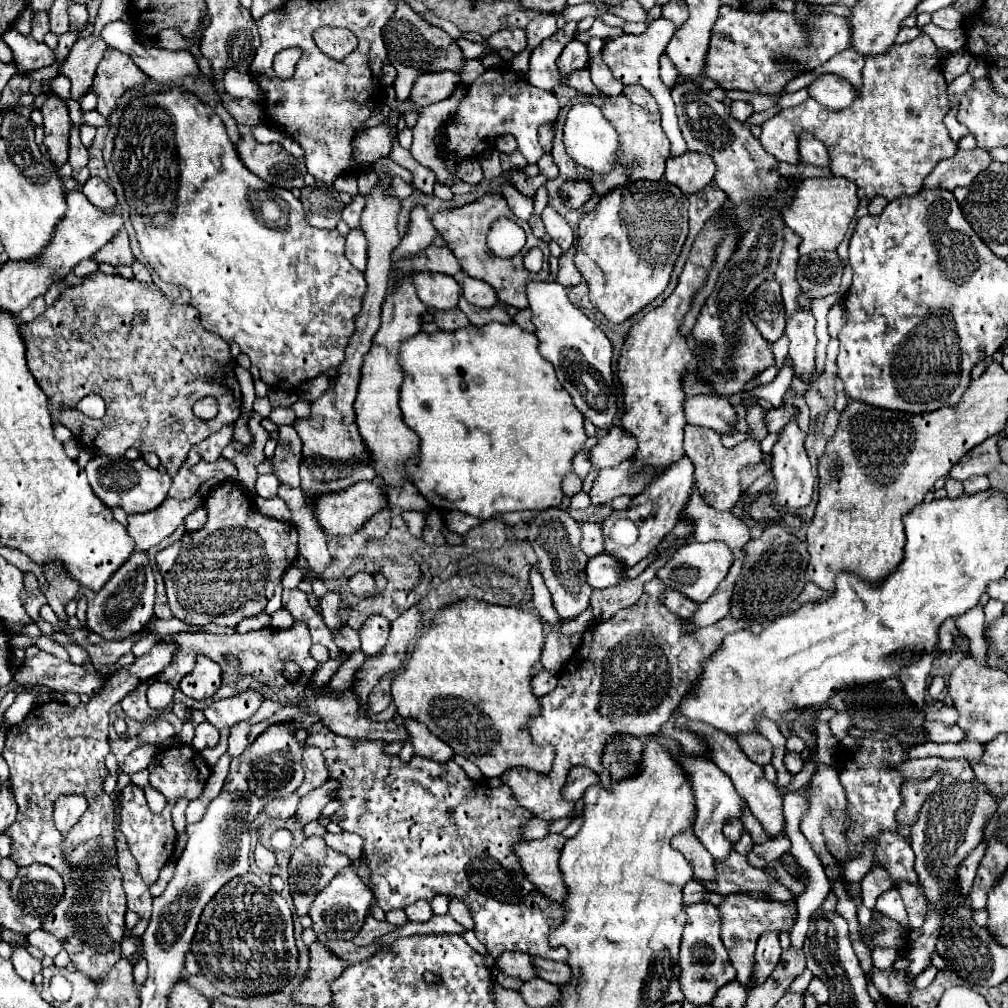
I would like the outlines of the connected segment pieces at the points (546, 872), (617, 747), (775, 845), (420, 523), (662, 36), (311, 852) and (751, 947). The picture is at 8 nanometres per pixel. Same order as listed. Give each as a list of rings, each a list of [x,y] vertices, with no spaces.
[[[547,834],[541,840],[529,840],[515,848],[527,878],[555,902],[567,898],[567,886],[559,870],[559,856],[565,842],[567,838],[561,834]]]
[[[623,736],[615,744],[611,744],[611,748],[607,748],[607,752],[603,754],[603,766],[609,770],[613,780],[635,774],[641,750],[643,742],[631,736]]]
[[[775,840],[775,842],[759,844],[757,848],[753,848],[749,852],[749,862],[755,868],[765,868],[771,860],[781,858],[789,848],[791,848],[791,842],[789,840]]]
[[[411,510],[411,512],[403,512],[401,516],[403,516],[405,524],[409,526],[409,532],[411,532],[415,538],[421,538],[421,536],[423,536],[423,528],[425,528],[425,514]]]
[[[659,16],[657,20],[653,20],[647,26],[647,30],[641,36],[631,36],[631,34],[611,36],[603,46],[603,62],[613,72],[613,76],[617,80],[621,80],[623,84],[641,84],[655,96],[655,100],[661,108],[661,128],[667,134],[667,138],[671,140],[671,156],[681,156],[683,152],[687,152],[687,146],[685,146],[685,140],[683,140],[679,124],[677,124],[675,104],[671,100],[669,88],[659,78],[659,56],[663,54],[663,48],[667,46],[667,40],[671,38],[673,32],[675,32],[675,22],[671,22],[665,16]]]
[[[317,836],[307,838],[293,852],[291,862],[289,862],[289,886],[291,886],[291,896],[293,896],[293,904],[295,904],[297,914],[307,916],[315,896],[333,880],[333,876],[337,876],[347,866],[351,866],[351,860],[345,854],[335,852],[331,846],[327,846],[323,838],[317,838]]]
[[[725,896],[723,906],[719,906],[721,912],[721,940],[729,952],[731,964],[737,970],[737,980],[743,984],[751,984],[753,982],[753,972],[755,972],[755,944],[757,938],[765,932],[765,930],[791,930],[791,916],[787,916],[787,908],[783,908],[781,904],[771,904],[767,900],[755,900],[753,896]]]

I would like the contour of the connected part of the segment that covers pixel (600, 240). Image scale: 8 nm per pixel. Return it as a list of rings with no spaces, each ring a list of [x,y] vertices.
[[[637,180],[625,186],[613,188],[609,194],[605,194],[599,200],[597,208],[579,222],[575,266],[589,286],[591,302],[605,314],[607,320],[615,324],[627,320],[629,316],[639,312],[643,306],[647,306],[665,290],[665,286],[669,284],[673,264],[689,232],[687,208],[689,208],[689,200],[677,186],[665,180],[659,180],[659,182]]]

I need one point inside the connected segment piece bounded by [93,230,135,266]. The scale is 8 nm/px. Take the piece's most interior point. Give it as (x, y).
(118, 252)

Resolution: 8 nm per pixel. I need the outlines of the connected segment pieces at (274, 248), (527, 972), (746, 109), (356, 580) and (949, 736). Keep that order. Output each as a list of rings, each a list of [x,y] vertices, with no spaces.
[[[177,88],[163,92],[163,94],[147,94],[147,96],[135,98],[125,108],[123,118],[121,118],[121,126],[119,126],[119,134],[115,138],[115,150],[113,150],[113,168],[123,180],[125,198],[131,208],[131,222],[137,232],[141,252],[151,264],[151,268],[165,282],[181,284],[191,292],[189,304],[197,308],[203,328],[219,334],[227,344],[237,342],[241,352],[251,358],[251,364],[259,368],[261,380],[269,388],[297,392],[303,382],[319,376],[321,372],[327,372],[331,366],[339,366],[345,360],[345,348],[349,344],[349,338],[355,334],[355,316],[361,312],[363,296],[367,292],[367,282],[365,282],[363,272],[353,268],[351,262],[345,258],[345,236],[341,236],[339,230],[319,230],[319,228],[309,226],[305,220],[303,204],[289,190],[271,188],[269,184],[263,184],[259,176],[249,172],[239,160],[235,146],[227,138],[221,118],[213,112],[211,106],[203,104],[197,96],[181,92]]]
[[[505,952],[497,960],[497,968],[501,968],[505,974],[519,978],[523,982],[537,978],[537,968],[533,966],[533,956],[523,952]]]
[[[733,102],[733,104],[731,104],[731,116],[733,116],[735,120],[747,122],[747,118],[749,118],[751,114],[753,114],[751,104],[747,104],[747,102]]]
[[[357,572],[355,576],[351,576],[349,580],[349,590],[359,596],[359,598],[369,598],[373,594],[377,594],[377,582],[375,576],[369,572]]]
[[[925,722],[923,730],[925,730],[927,740],[935,740],[935,742],[959,742],[959,740],[963,740],[963,732],[955,724],[949,726],[943,722]]]

